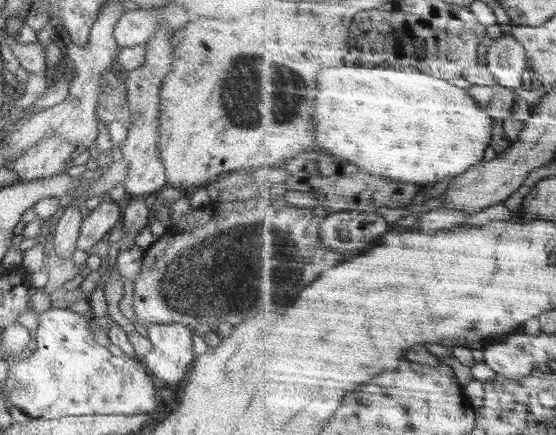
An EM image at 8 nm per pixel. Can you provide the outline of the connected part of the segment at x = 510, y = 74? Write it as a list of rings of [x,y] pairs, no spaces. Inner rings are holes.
[[[505,34],[495,39],[488,48],[488,66],[498,78],[499,85],[509,89],[525,86],[523,76],[531,70],[528,51],[515,36]]]

